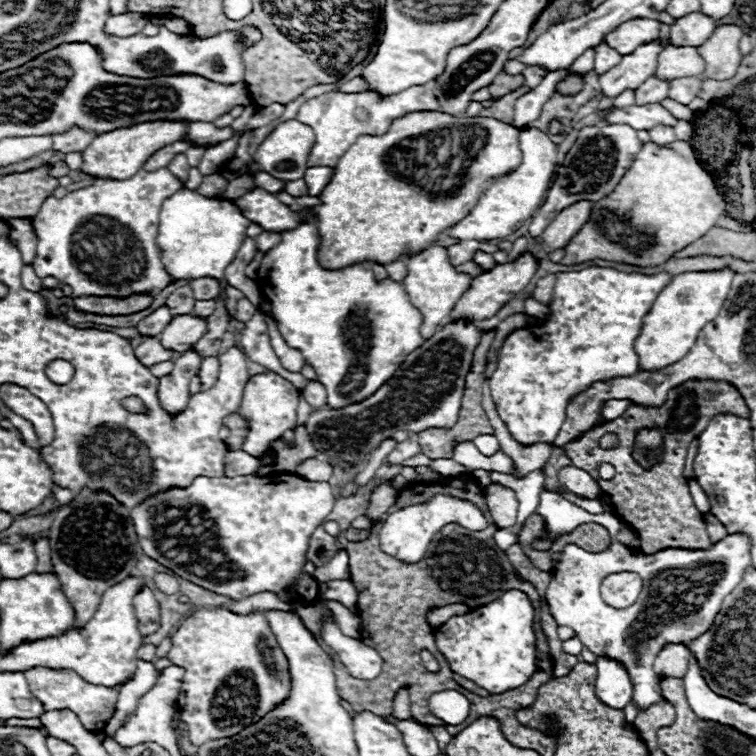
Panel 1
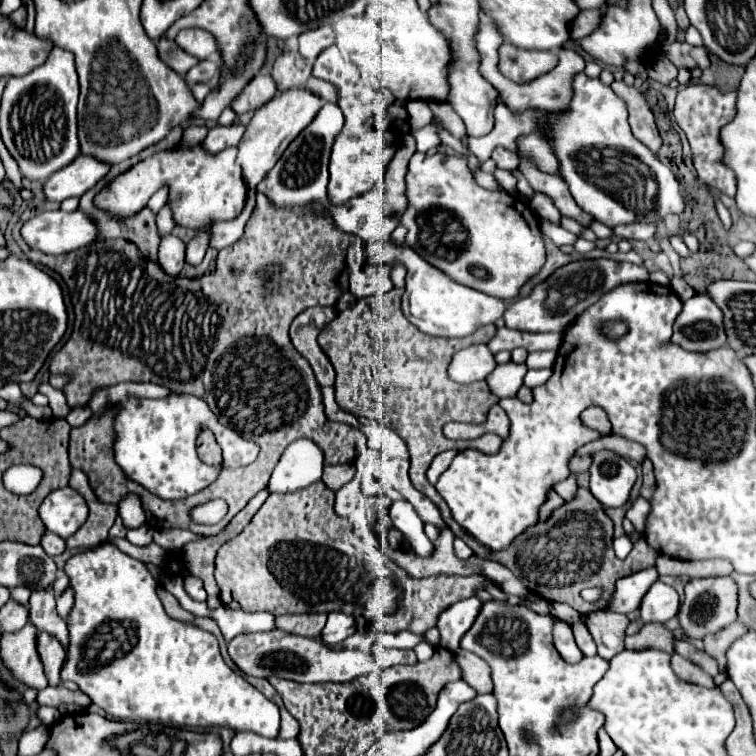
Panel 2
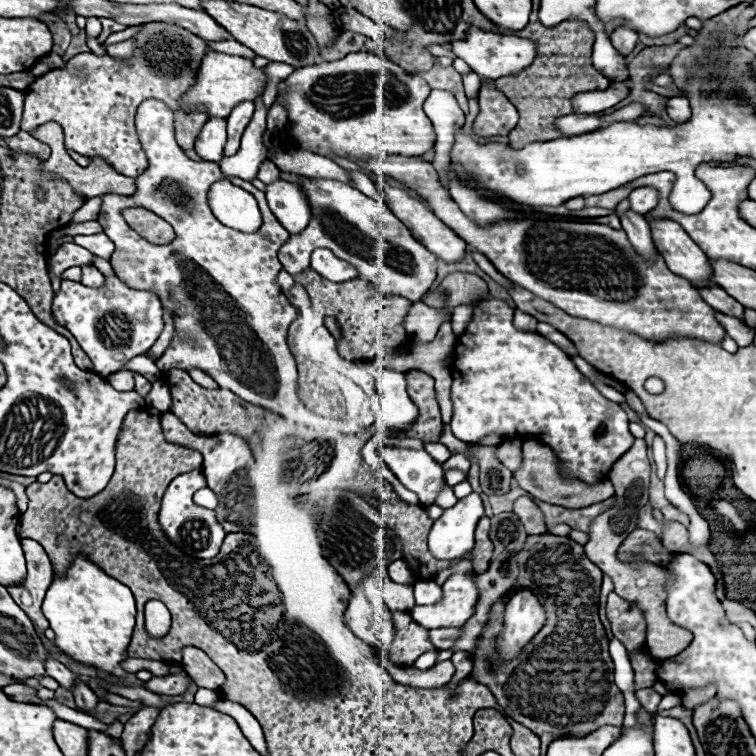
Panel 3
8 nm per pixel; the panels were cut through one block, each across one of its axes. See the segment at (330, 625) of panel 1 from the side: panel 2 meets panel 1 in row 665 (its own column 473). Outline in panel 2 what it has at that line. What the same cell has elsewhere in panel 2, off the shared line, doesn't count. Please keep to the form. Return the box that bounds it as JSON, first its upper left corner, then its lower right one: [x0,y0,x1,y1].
[448,344,496,384]

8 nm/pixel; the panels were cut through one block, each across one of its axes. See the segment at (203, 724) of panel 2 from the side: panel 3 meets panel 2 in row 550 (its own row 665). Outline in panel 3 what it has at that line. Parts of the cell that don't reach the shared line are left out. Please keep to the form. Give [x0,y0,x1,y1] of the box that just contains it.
[42,556,134,676]

